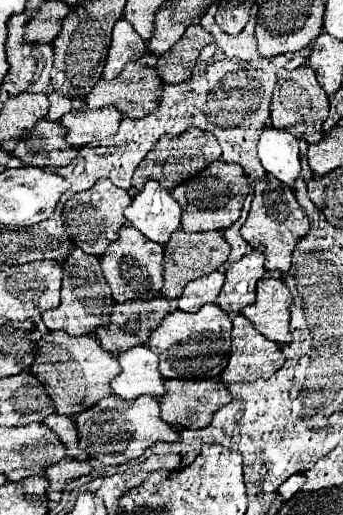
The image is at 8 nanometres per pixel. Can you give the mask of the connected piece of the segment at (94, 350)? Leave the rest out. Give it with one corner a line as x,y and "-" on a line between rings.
51,332
49,340
45,340
39,348
37,362
31,366
31,374
37,376
37,380
41,380
41,384
47,388
59,414
77,416
111,394
111,380
121,372
121,366
115,354
103,350
95,336
77,338
63,334
67,336
67,344
55,336
59,336
59,332

